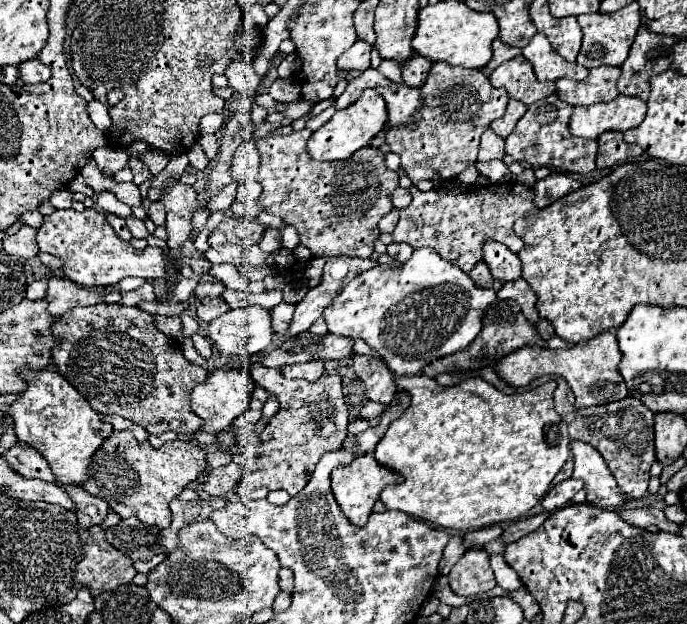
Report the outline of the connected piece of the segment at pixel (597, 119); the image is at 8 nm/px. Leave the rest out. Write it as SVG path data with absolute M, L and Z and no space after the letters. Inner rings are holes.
M617 95L609 103L597 103L589 107L575 105L569 121L569 129L577 137L597 139L603 131L627 131L643 121L647 105L639 97Z

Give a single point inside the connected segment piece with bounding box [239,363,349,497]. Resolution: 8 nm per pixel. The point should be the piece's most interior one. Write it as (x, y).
(312, 419)

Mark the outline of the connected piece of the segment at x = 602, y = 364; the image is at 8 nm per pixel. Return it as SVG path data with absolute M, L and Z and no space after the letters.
M603 331L599 337L587 341L587 345L573 345L567 349L543 349L539 345L525 345L503 357L503 365L499 365L499 377L513 387L525 387L543 375L557 373L567 379L575 395L575 407L607 405L629 395L629 389L617 369L619 361L621 351L617 347L615 331Z

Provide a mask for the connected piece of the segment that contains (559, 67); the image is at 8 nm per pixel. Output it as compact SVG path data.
M535 35L527 47L523 47L523 57L533 65L539 81L557 81L557 79L585 79L589 69L565 61L547 41L545 35Z

